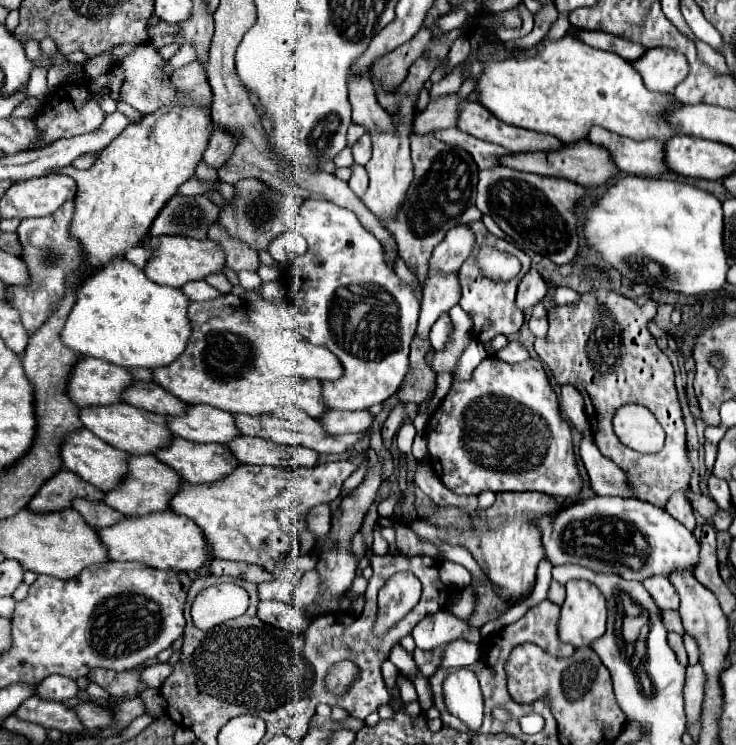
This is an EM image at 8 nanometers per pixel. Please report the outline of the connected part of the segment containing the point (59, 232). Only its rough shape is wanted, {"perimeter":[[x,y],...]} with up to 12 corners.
{"perimeter":[[74,202],[18,226],[32,286],[6,300],[34,334],[80,266]]}

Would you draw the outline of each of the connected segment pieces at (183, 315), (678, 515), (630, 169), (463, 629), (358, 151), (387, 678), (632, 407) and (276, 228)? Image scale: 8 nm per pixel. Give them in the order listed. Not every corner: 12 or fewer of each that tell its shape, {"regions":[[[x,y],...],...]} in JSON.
{"regions":[[[116,258],[78,286],[60,338],[82,356],[162,368],[190,300]],[[684,490],[672,494],[664,510],[684,524],[696,528],[694,510]],[[598,126],[588,140],[606,146],[626,174],[670,172],[660,140],[636,140]],[[448,610],[416,624],[416,648],[430,652],[460,636],[480,642],[480,630]],[[368,132],[352,146],[354,162],[362,166],[372,156]],[[392,662],[382,664],[382,676],[386,686],[396,686],[398,670]],[[636,404],[616,412],[614,432],[642,454],[660,452],[666,436]],[[234,184],[220,224],[254,250],[286,232],[280,192]]]}

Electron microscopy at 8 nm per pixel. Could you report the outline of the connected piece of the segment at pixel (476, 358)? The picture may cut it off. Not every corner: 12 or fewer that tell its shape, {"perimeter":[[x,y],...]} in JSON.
{"perimeter":[[472,340],[454,372],[456,380],[468,380],[486,358],[486,350]]}

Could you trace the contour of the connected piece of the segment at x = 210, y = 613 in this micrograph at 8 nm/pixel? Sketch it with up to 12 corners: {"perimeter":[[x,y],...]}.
{"perimeter":[[232,582],[202,590],[194,622],[210,630],[248,608],[248,592]]}

